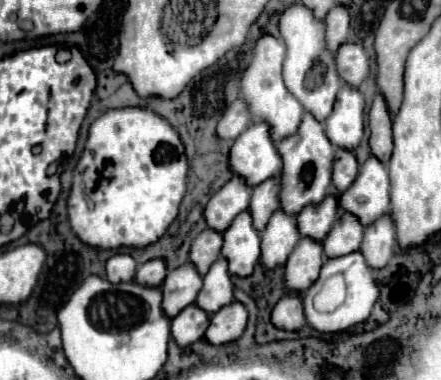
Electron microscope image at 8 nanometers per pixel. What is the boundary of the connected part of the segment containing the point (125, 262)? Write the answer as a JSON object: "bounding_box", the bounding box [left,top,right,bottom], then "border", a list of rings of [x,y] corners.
{"bounding_box":[105,254,137,284],"border":[[[115,254],[105,264],[107,280],[111,280],[113,284],[133,280],[135,278],[135,268],[137,268],[137,264],[129,254]]]}

